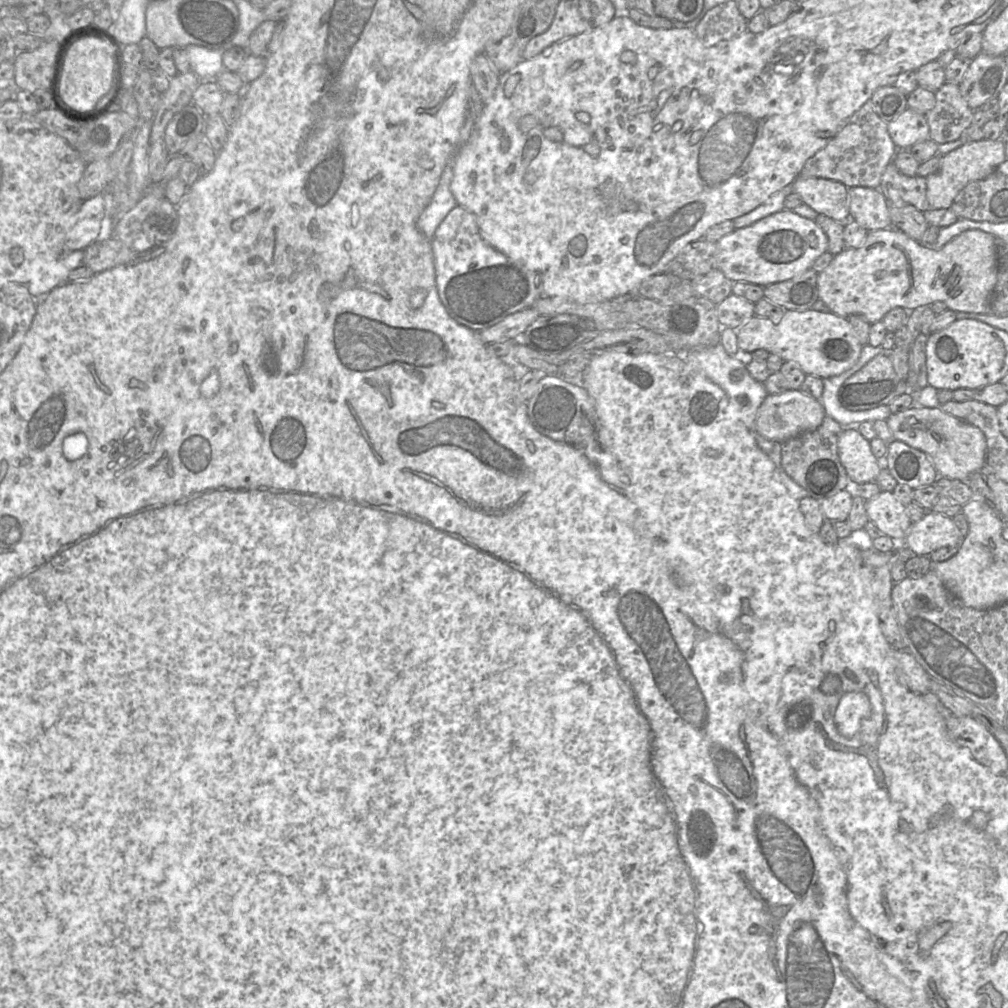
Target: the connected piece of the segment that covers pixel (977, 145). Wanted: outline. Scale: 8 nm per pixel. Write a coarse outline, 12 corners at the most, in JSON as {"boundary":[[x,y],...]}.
{"boundary":[[999,139],[965,143],[926,177],[930,209],[950,208],[968,183],[1005,160]]}

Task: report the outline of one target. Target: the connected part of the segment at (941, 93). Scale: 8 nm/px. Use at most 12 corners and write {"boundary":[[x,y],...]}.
{"boundary":[[956,84],[935,92],[925,115],[929,139],[938,145],[959,139],[975,111]]}

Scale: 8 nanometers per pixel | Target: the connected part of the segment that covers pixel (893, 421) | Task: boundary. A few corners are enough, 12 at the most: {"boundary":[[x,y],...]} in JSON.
{"boundary":[[940,408],[886,420],[940,477],[966,481],[986,464],[986,438]]}

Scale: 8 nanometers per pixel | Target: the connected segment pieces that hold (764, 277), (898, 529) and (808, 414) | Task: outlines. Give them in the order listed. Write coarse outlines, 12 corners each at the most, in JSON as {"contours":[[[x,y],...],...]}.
{"contours":[[[783,209],[719,239],[716,269],[765,288],[811,269],[828,237]],[[889,491],[867,500],[879,530],[903,541],[912,525],[906,506]],[[799,390],[768,394],[762,437],[783,443],[820,426],[820,400]]]}

